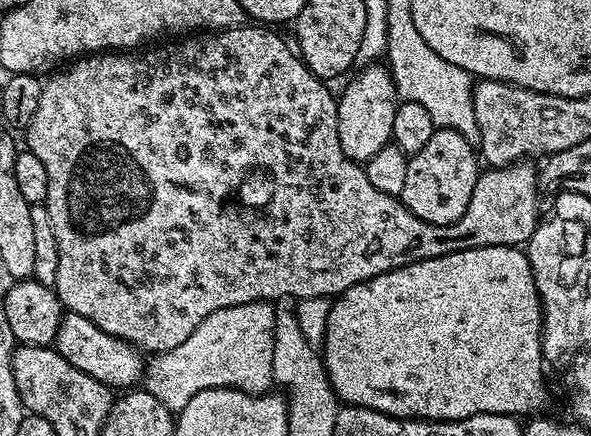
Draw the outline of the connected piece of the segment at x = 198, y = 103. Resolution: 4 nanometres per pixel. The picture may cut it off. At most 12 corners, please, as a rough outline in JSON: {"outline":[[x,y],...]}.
{"outline":[[272,28],[41,86],[68,312],[149,355],[537,230],[453,225],[341,150]]}

